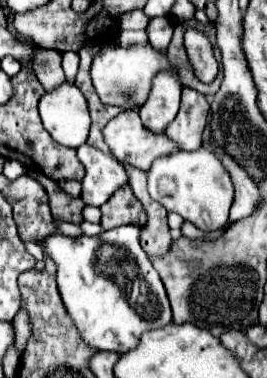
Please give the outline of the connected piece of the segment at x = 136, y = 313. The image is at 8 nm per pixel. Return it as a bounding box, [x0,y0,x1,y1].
[43,226,171,354]

